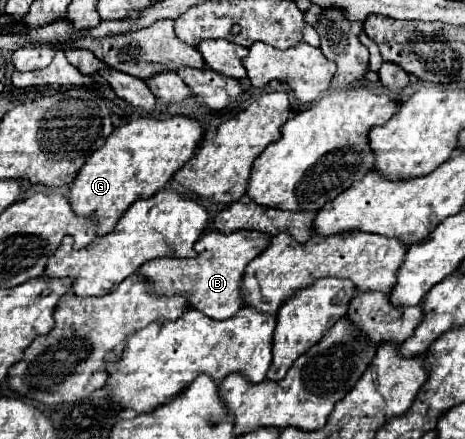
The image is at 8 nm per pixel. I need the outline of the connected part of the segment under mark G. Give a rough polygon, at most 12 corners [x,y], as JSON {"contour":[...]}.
{"contour":[[192,116],[114,128],[68,200],[114,230],[198,150]]}

